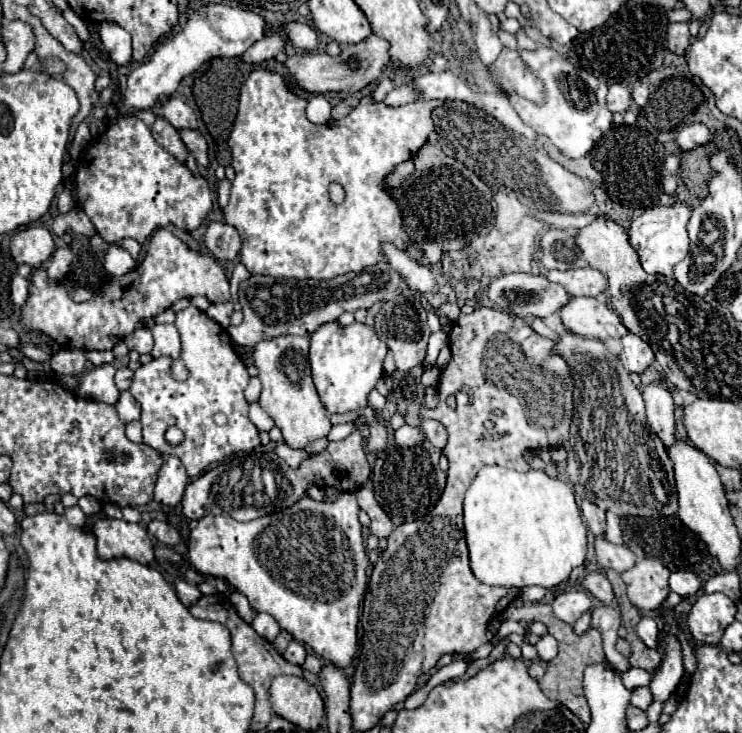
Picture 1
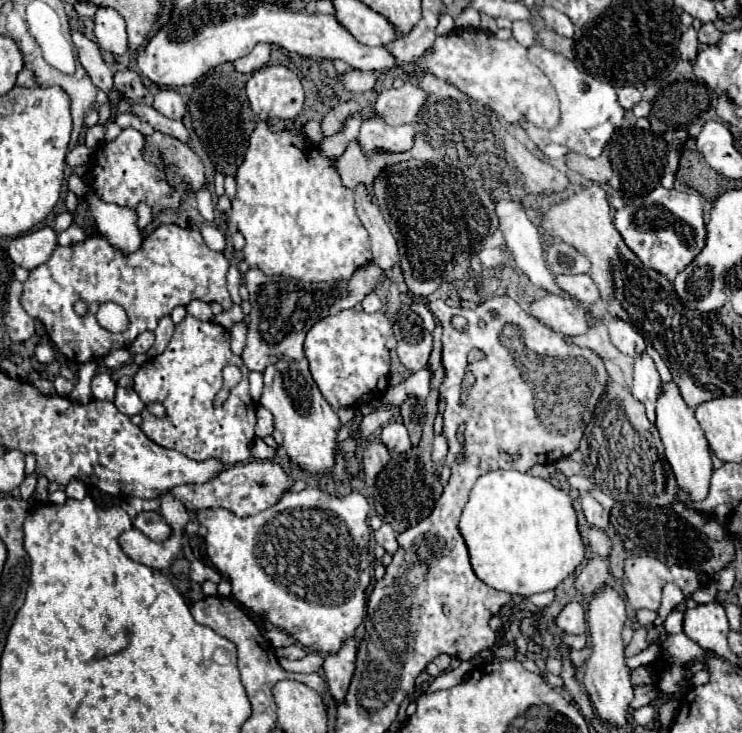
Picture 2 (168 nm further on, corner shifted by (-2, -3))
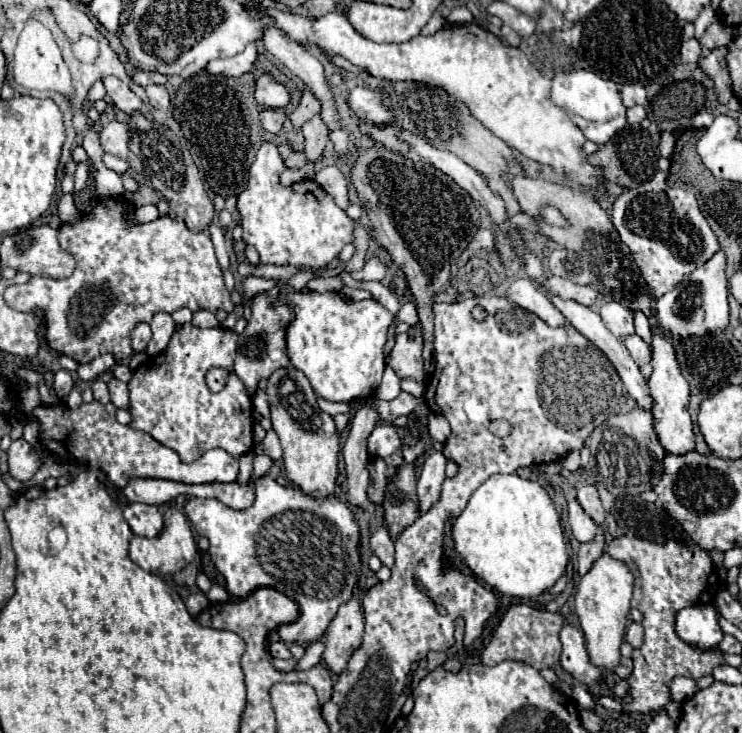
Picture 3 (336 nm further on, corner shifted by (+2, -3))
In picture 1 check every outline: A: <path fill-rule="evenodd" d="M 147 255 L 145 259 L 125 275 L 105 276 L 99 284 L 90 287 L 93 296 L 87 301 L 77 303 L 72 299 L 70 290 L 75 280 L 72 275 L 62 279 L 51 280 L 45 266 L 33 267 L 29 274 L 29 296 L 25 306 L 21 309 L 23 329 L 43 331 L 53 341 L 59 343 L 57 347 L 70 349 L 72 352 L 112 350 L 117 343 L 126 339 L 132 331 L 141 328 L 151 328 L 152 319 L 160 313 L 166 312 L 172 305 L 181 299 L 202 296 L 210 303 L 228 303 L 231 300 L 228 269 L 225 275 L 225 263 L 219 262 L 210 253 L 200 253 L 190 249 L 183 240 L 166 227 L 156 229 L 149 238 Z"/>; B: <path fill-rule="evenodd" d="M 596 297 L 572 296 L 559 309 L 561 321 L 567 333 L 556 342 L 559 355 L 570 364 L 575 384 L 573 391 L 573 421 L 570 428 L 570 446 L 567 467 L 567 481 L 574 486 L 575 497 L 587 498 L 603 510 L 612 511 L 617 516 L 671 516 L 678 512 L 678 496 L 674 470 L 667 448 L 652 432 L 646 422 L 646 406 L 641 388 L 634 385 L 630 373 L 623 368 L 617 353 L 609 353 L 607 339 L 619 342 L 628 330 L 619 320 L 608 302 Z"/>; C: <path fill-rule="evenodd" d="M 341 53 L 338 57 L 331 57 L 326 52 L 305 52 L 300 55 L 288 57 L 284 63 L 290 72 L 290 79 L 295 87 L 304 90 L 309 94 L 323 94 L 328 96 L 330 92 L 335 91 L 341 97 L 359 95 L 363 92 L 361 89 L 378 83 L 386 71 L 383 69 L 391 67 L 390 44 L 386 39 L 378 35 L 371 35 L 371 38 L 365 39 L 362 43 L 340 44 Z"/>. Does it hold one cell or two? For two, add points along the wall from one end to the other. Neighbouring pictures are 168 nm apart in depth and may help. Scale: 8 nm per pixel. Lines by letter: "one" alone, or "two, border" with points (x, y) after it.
A: one
B: two, border (567, 331), (584, 337), (599, 339), (606, 343)
C: one

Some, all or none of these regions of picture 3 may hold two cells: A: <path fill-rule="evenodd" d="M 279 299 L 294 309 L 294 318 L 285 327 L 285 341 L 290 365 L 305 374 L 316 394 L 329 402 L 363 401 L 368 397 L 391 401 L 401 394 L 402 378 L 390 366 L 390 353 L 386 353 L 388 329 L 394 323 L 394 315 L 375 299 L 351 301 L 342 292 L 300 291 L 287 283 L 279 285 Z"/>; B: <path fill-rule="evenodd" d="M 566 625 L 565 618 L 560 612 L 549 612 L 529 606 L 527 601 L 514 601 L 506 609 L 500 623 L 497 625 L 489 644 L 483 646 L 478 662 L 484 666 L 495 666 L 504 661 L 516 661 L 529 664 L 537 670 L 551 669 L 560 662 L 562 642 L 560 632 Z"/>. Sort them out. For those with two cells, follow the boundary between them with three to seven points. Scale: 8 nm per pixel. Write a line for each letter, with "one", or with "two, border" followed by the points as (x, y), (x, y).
A: two, border (386, 353), (385, 366), (374, 392), (375, 396)
B: one

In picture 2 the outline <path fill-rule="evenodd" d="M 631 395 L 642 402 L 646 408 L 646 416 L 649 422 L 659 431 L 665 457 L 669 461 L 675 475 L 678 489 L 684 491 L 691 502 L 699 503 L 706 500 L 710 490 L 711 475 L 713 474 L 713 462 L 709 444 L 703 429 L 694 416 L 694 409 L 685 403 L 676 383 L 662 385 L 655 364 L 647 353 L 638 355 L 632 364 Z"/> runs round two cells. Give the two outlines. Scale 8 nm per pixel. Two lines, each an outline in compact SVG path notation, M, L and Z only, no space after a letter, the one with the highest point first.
M647 353L638 355L632 368L632 387L629 388L631 395L645 406L647 419L654 426L658 395L662 387L659 374L651 356Z
M676 383L662 385L660 395L658 395L654 427L659 431L663 441L664 454L673 469L678 489L684 491L691 502L699 503L706 500L710 490L711 475L714 471L709 444L694 416L694 409L685 403Z

